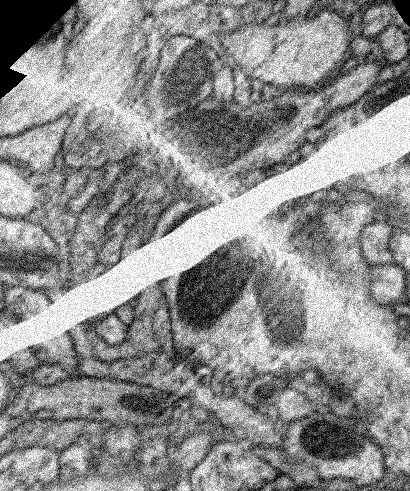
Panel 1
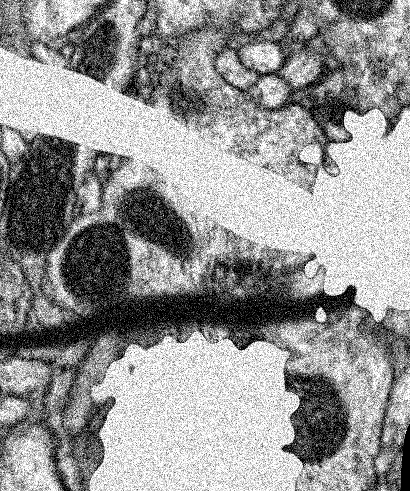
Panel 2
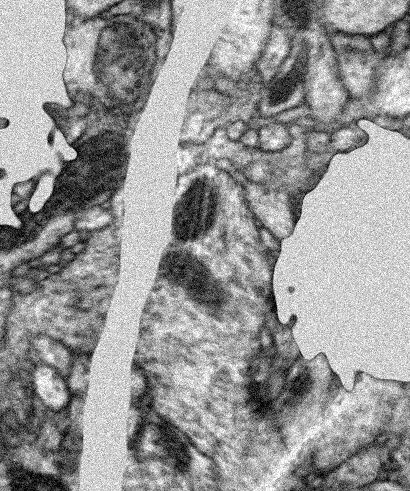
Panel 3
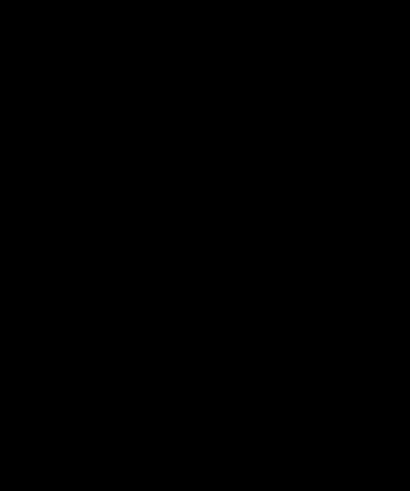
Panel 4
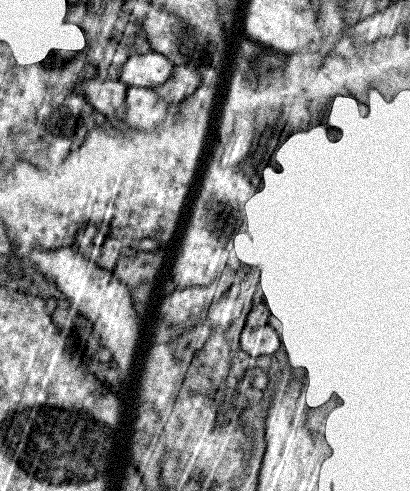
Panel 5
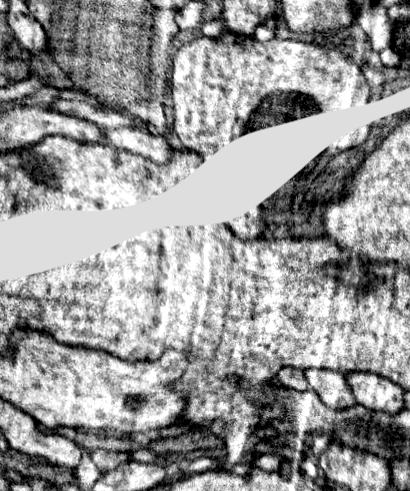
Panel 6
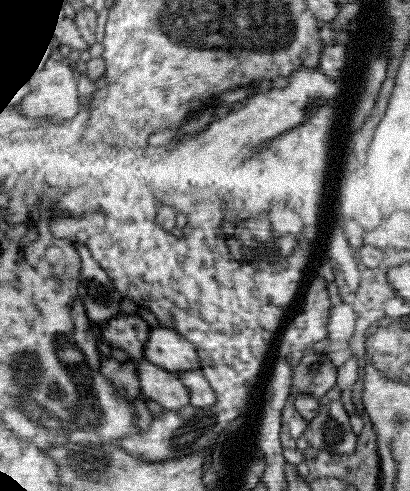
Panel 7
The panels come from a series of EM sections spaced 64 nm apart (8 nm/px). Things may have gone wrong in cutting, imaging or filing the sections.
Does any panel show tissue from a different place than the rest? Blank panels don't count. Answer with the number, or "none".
6

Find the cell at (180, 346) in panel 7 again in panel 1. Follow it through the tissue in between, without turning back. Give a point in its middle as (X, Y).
(389, 285)

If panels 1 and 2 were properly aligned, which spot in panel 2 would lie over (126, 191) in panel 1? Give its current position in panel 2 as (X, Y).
(7, 281)

